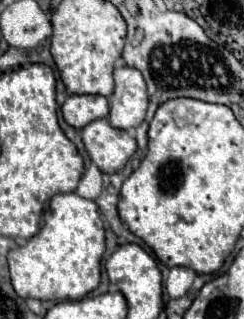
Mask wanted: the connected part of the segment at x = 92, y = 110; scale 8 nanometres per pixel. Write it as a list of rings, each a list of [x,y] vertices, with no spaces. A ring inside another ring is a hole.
[[[69,96],[61,108],[63,118],[69,126],[81,130],[93,120],[105,118],[109,114],[109,102],[105,96]]]

